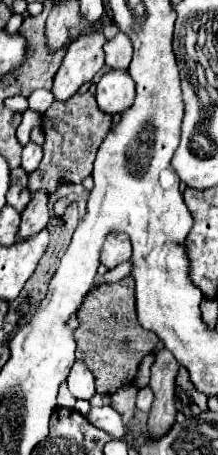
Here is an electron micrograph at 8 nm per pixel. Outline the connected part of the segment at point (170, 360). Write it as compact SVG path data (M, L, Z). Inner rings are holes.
M160 349L156 355L156 363L152 365L150 389L154 391L154 403L148 413L148 437L160 439L176 421L176 407L174 407L174 379L180 365L178 361L166 351Z

